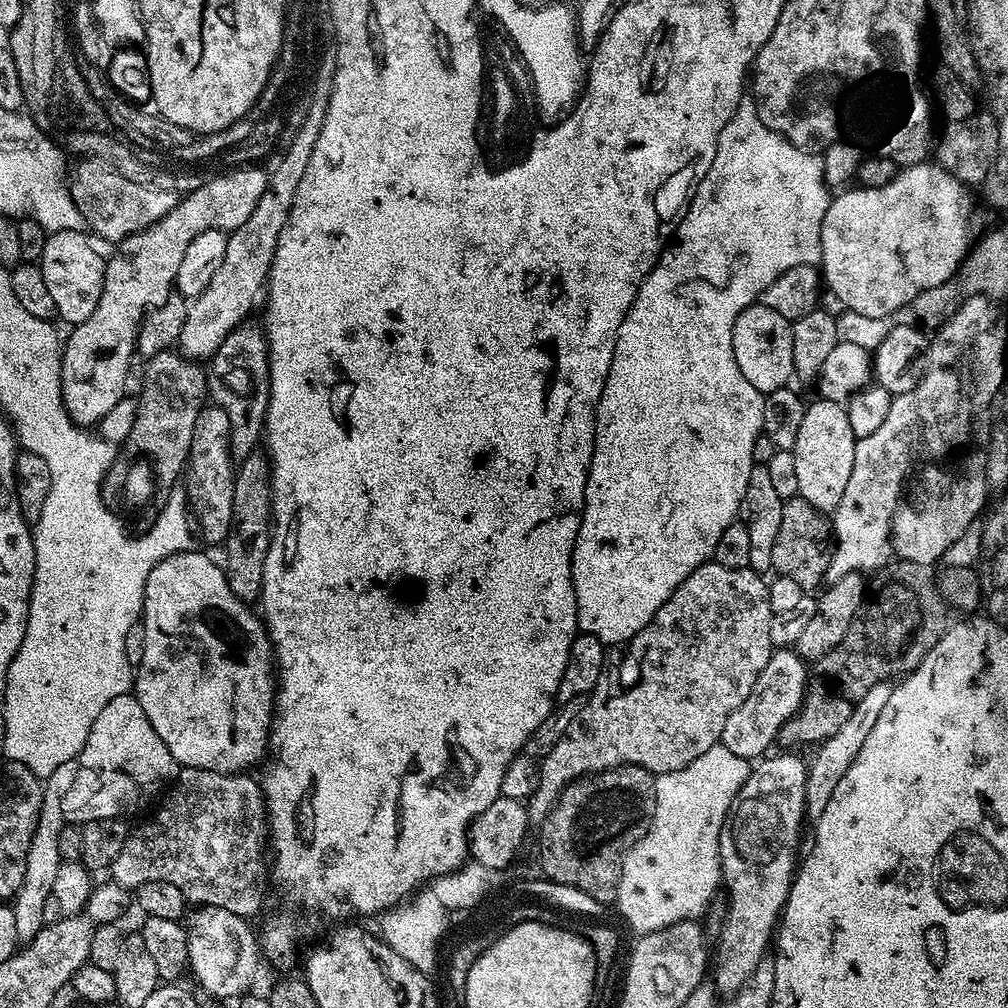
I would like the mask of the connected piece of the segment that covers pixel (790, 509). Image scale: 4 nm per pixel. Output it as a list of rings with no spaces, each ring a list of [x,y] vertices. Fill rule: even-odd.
[[[799,498],[785,500],[780,505],[782,522],[778,522],[778,538],[774,538],[771,571],[796,582],[801,590],[812,590],[828,570],[830,555],[830,524],[825,513]]]

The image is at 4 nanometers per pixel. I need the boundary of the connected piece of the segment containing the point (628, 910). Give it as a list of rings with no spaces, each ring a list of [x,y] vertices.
[[[719,743],[710,750],[706,750],[706,754],[701,754],[699,758],[694,758],[694,762],[690,762],[690,766],[682,766],[682,770],[674,770],[673,772],[661,772],[655,777],[656,801],[654,802],[652,824],[648,828],[646,835],[624,855],[622,878],[618,882],[618,894],[614,901],[615,907],[620,907],[621,918],[636,931],[636,934],[658,932],[663,928],[669,928],[671,924],[693,919],[697,915],[695,912],[700,912],[707,906],[711,896],[715,894],[716,888],[718,892],[722,878],[720,875],[720,831],[724,825],[726,814],[738,794],[738,790],[746,782],[749,771],[749,761],[738,758],[736,754],[730,754],[730,750],[726,750],[724,745]]]

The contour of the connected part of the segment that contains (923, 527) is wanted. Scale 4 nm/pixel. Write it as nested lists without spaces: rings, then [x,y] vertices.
[[[983,459],[968,460],[961,468],[924,466],[915,477],[912,497],[905,499],[892,514],[892,550],[899,559],[932,566],[945,555],[948,547],[958,542],[966,529],[977,523],[976,515],[983,513],[984,499],[990,496],[988,473]]]

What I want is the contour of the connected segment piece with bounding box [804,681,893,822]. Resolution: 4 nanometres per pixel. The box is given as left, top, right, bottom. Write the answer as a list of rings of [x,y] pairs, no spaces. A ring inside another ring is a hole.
[[[884,681],[875,683],[862,696],[853,710],[847,725],[842,726],[837,734],[823,741],[819,745],[808,764],[808,772],[806,778],[806,790],[804,791],[804,814],[809,821],[815,822],[818,818],[822,818],[822,810],[826,810],[827,802],[830,802],[830,795],[834,792],[834,787],[841,781],[842,775],[853,764],[854,758],[857,757],[858,751],[862,748],[862,744],[866,742],[866,737],[870,734],[870,730],[878,720],[883,707],[886,706],[887,699],[890,698],[893,685]]]

